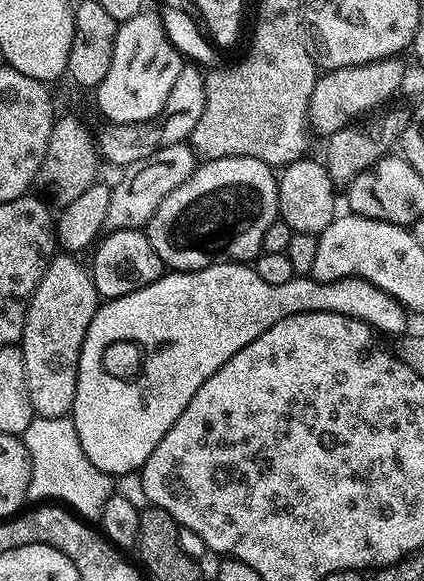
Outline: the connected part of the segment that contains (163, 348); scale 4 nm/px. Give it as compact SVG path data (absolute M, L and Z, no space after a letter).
M220 261L204 269L194 269L192 273L167 271L162 277L149 283L149 287L141 287L141 291L133 291L129 295L104 300L89 323L85 343L81 347L77 395L73 399L73 407L69 414L72 423L77 427L77 439L81 439L81 451L85 451L89 463L93 463L93 467L97 467L102 473L112 475L131 473L134 469L135 472L142 470L149 455L153 455L157 443L161 443L161 439L165 439L165 431L169 431L169 427L173 427L173 423L177 423L177 419L181 419L181 411L185 411L185 407L189 407L189 399L193 399L193 395L197 395L201 383L205 383L205 379L209 379L209 375L213 375L213 371L217 371L225 363L229 363L229 359L233 359L233 355L237 355L237 351L241 351L241 347L253 343L253 339L257 339L262 333L269 331L269 327L273 327L273 323L285 319L293 313L340 313L346 317L356 317L357 320L370 325L380 334L403 335L408 332L408 310L404 309L399 301L393 300L387 293L381 292L375 285L369 284L365 280L347 278L341 281L324 282L316 281L310 275L297 275L289 283L274 285L273 283L265 283L265 279L261 279L261 275L257 275L257 271L250 264L233 261Z

